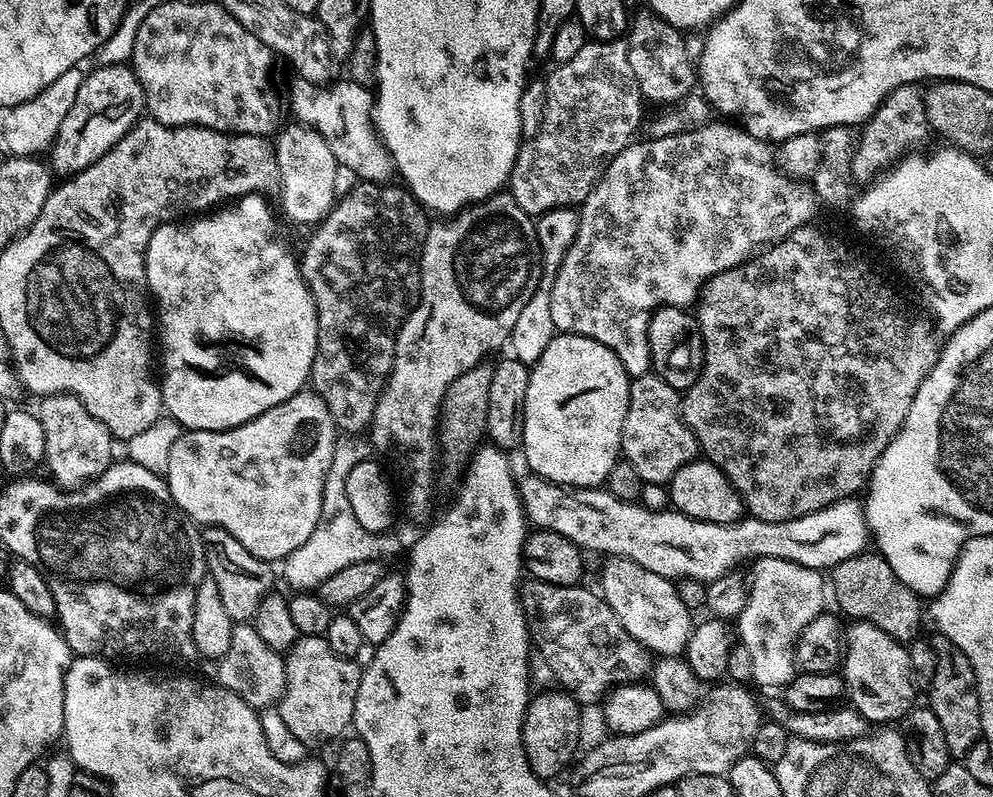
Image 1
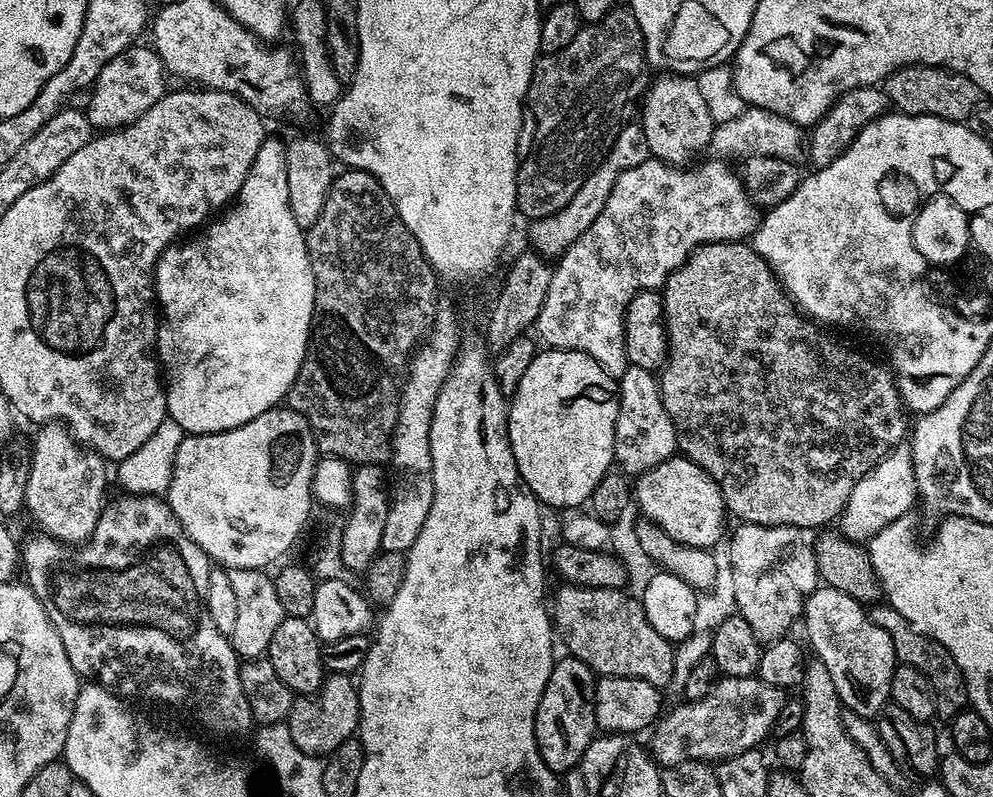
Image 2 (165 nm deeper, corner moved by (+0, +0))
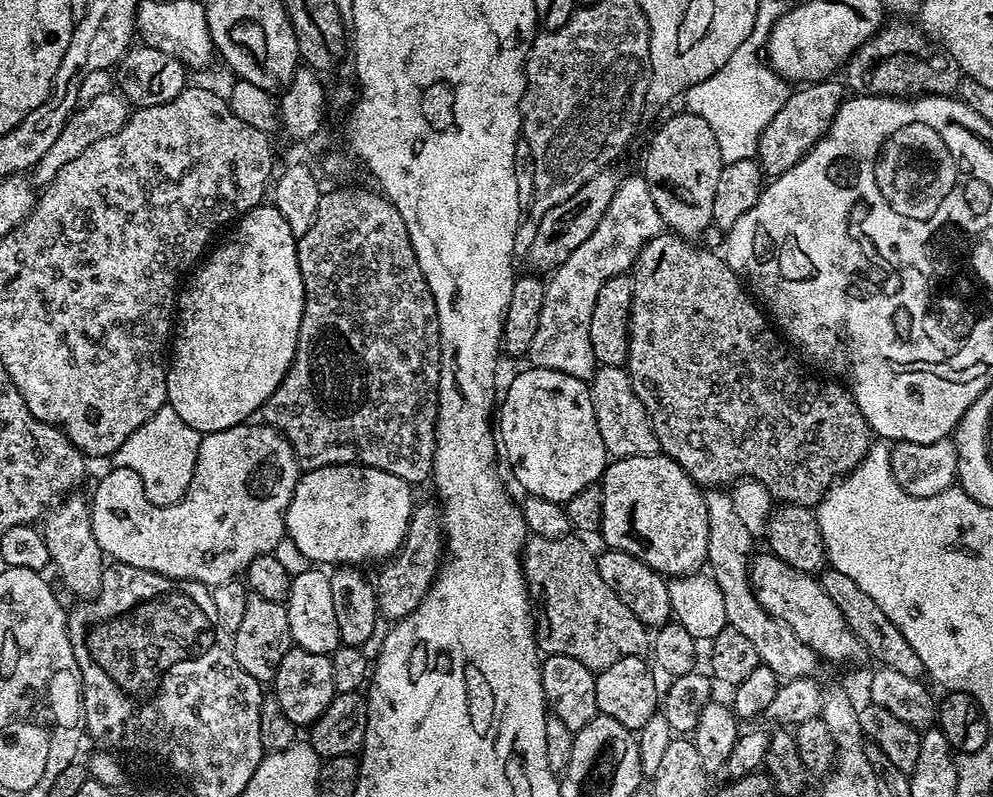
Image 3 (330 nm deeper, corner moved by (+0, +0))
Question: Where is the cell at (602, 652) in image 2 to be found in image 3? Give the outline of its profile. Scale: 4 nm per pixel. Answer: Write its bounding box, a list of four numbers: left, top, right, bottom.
[522,534,650,673]

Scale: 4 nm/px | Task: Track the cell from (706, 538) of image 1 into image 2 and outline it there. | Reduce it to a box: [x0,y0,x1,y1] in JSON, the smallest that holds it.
[838,446,917,542]

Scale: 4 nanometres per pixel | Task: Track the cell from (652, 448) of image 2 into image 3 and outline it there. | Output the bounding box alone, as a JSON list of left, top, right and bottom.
[590,367,660,460]

